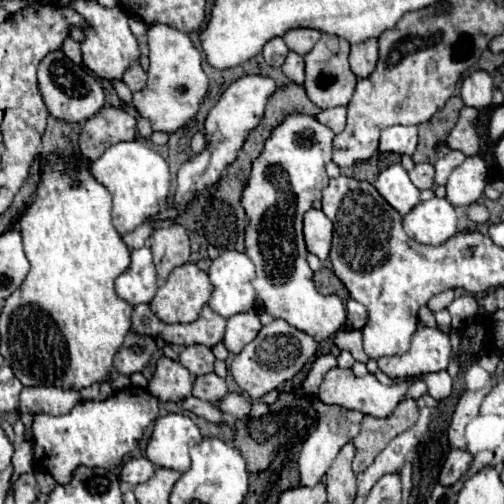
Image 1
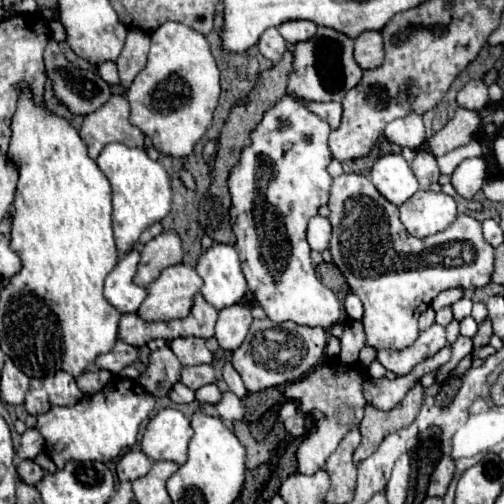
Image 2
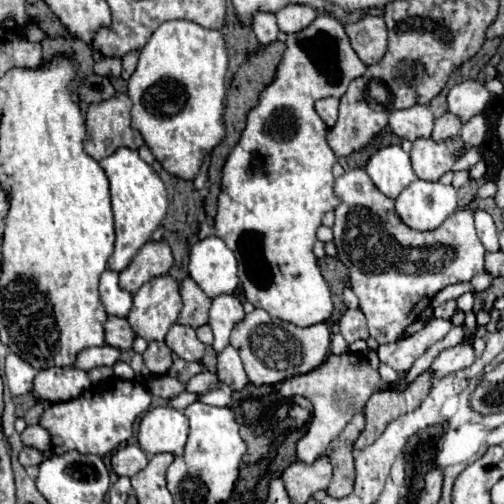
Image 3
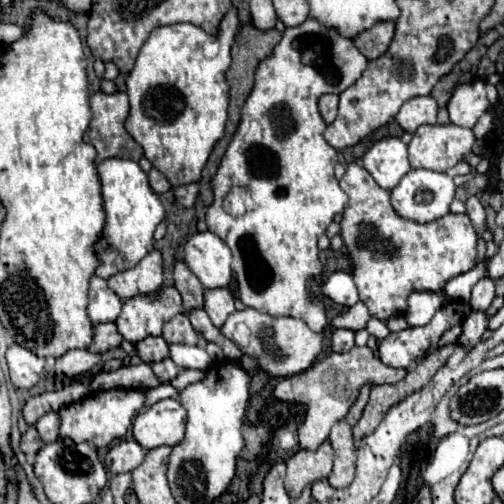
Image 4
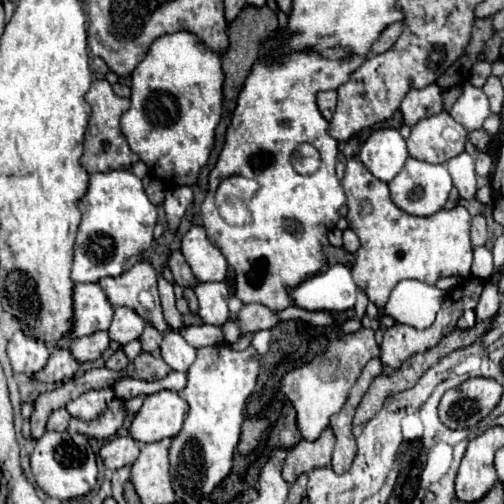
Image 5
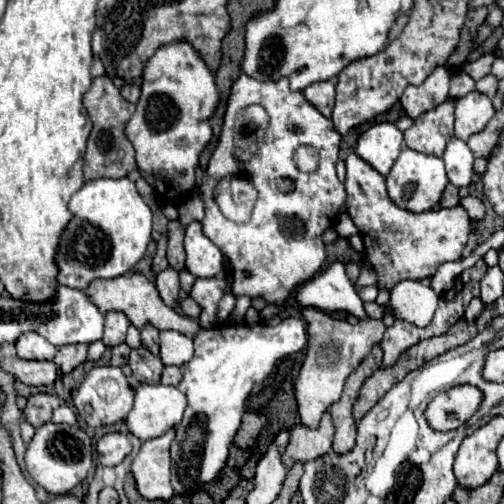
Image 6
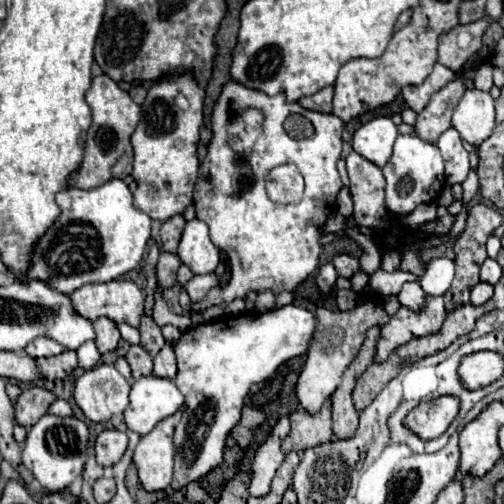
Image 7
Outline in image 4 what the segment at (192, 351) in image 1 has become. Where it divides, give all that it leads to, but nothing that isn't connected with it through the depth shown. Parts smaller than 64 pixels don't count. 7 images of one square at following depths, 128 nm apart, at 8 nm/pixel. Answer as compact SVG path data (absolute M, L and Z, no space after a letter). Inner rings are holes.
M186 314L174 316L174 318L164 326L162 338L164 338L168 344L190 344L190 346L196 346L196 344L198 344L198 334L196 334L196 330L192 328L192 324L190 324L190 320L188 320Z

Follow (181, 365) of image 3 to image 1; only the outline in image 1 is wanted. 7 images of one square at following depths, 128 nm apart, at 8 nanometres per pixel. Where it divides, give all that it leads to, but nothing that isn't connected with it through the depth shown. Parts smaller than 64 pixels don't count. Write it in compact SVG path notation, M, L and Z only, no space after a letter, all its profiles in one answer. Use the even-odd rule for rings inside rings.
M204 374L204 376L198 376L196 382L194 382L194 392L192 392L192 396L200 398L200 400L218 404L226 394L228 394L226 382L224 382L222 378L218 378L216 374Z

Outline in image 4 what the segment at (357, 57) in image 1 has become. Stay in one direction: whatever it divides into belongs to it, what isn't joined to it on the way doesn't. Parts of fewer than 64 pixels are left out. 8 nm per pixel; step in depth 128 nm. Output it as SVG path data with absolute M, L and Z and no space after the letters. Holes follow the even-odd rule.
M376 22L370 30L356 34L352 40L368 60L376 60L388 50L392 36L394 36L394 22Z

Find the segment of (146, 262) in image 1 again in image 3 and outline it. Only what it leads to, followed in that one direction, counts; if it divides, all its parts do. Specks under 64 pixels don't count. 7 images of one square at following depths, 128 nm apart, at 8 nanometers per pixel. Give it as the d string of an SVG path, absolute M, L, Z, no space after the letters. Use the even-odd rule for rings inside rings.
M110 268L100 278L100 300L112 316L128 316L132 308L132 294L118 286L118 272Z

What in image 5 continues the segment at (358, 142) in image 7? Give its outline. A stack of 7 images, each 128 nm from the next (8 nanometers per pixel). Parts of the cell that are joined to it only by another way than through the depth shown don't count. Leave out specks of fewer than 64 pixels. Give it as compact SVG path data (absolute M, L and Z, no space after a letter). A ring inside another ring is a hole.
M394 128L372 132L360 150L362 164L382 182L390 182L408 160L406 140Z

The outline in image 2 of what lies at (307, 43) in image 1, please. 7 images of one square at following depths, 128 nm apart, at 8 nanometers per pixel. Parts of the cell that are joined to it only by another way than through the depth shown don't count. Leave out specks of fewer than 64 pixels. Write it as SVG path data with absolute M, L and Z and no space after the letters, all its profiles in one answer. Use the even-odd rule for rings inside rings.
M290 20L290 22L284 22L278 28L282 38L286 42L290 42L290 44L298 44L298 42L310 40L312 36L316 36L316 30L318 30L318 26L314 22L308 22L308 20Z

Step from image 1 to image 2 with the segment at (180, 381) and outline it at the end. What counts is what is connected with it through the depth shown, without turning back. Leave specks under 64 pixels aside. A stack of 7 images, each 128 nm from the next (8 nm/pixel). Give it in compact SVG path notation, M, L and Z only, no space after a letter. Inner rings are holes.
M164 346L150 354L150 364L146 372L140 374L138 382L152 396L162 398L168 396L168 392L174 388L176 382L180 382L180 372L182 372L180 360L174 356L174 352L168 346Z

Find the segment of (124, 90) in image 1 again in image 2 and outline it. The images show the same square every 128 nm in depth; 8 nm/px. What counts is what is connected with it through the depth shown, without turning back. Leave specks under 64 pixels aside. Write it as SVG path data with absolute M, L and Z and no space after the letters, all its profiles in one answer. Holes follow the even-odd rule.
M104 62L104 64L100 64L100 66L98 66L98 74L100 74L100 78L102 78L104 82L108 82L108 84L118 84L118 82L120 82L114 62Z

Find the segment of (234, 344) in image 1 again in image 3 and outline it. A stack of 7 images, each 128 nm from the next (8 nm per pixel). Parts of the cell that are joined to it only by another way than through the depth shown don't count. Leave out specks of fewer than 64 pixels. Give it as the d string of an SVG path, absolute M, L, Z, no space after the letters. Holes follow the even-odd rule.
M216 296L210 308L210 326L214 332L214 350L222 352L230 344L230 334L240 320L244 320L246 312L242 302L236 296Z

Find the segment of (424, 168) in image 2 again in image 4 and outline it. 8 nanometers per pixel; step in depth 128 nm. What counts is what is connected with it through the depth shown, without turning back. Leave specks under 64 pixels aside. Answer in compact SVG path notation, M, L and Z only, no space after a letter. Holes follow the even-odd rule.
M420 126L408 146L412 168L428 168L434 172L446 172L458 164L464 154L472 150L474 134L460 126Z

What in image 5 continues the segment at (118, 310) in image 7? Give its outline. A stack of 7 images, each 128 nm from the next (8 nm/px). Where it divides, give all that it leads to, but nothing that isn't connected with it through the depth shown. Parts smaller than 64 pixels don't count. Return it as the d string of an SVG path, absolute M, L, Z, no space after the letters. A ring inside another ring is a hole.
M146 260L136 262L128 272L116 278L104 278L98 284L106 292L112 306L126 306L136 310L142 318L150 320L156 330L168 332L170 326L164 322L160 298L158 298L158 272ZM200 324L200 326L184 326L180 334L186 338L188 344L194 348L202 348L208 344L222 344L224 342L224 332L220 326L210 326L210 324Z

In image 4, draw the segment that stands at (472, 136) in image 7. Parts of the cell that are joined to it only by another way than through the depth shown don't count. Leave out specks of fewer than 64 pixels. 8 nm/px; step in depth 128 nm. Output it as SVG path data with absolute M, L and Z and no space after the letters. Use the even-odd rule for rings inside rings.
M482 80L458 84L448 102L450 120L456 126L472 128L478 118L488 110L490 102L486 98L486 84Z

